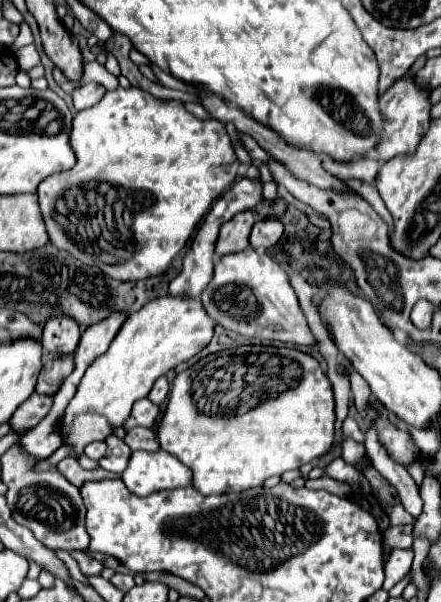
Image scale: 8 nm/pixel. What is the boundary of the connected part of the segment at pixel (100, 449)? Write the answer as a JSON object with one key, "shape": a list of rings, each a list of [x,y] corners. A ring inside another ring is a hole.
{"shape":[[[94,441],[94,443],[90,443],[90,445],[84,447],[84,453],[90,459],[94,459],[94,461],[98,461],[104,455],[104,451],[106,451],[106,443],[104,441]]]}

